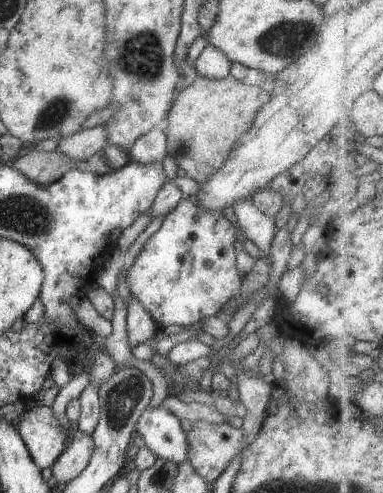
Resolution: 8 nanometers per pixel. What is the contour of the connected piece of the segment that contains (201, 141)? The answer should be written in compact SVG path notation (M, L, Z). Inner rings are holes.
M230 74L214 80L200 75L176 94L164 118L165 149L188 178L203 183L227 159L237 138L250 128L257 110L270 98L260 87L246 85Z

